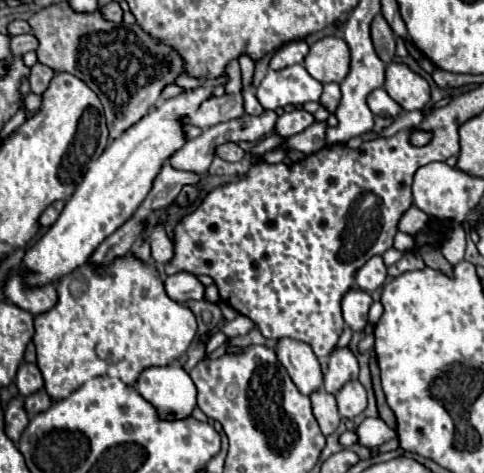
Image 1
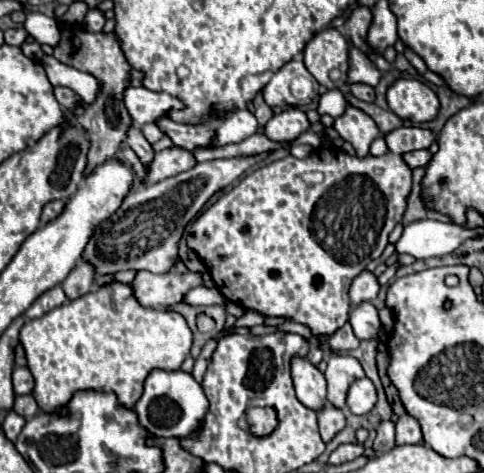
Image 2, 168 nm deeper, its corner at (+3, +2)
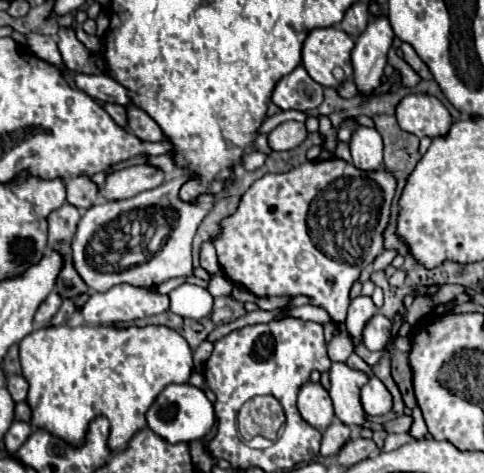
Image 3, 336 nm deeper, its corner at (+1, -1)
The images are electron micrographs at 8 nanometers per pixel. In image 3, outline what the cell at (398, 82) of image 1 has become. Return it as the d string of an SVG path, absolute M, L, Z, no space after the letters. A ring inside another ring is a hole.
M428 94L406 96L396 108L396 118L402 130L418 138L446 136L454 122L446 106L436 96Z

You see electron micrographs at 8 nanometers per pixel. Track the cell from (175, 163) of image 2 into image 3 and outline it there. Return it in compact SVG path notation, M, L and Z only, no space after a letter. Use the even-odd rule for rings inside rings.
M128 166L124 170L118 170L110 174L104 182L104 186L98 190L106 200L124 200L132 198L138 192L152 190L158 184L162 184L162 172L152 166Z

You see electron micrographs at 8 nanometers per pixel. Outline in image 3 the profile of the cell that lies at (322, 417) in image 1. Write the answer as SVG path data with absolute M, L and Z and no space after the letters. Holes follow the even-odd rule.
M338 418L332 420L332 424L324 430L322 434L322 446L320 446L320 456L336 456L340 448L350 440L350 428L342 424Z

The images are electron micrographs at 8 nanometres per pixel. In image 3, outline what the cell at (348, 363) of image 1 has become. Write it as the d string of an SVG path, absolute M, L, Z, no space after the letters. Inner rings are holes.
M334 362L330 370L330 398L334 402L336 418L340 418L348 426L372 428L374 424L366 420L366 412L362 412L360 388L366 384L368 376L364 372L352 370L346 364Z

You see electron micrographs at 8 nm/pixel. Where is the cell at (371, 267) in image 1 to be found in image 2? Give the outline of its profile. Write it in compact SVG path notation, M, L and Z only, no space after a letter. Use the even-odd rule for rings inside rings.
M362 271L354 281L352 281L352 287L350 287L350 301L352 305L358 305L362 301L372 301L376 295L378 295L378 277L372 273L372 271Z

